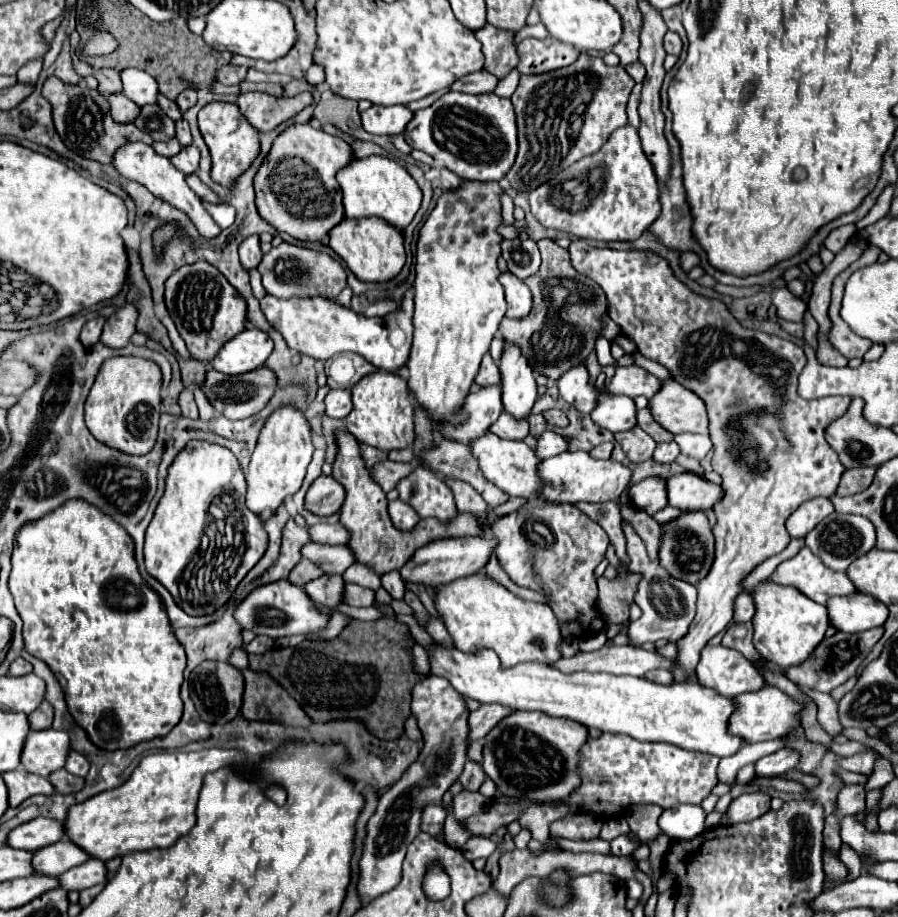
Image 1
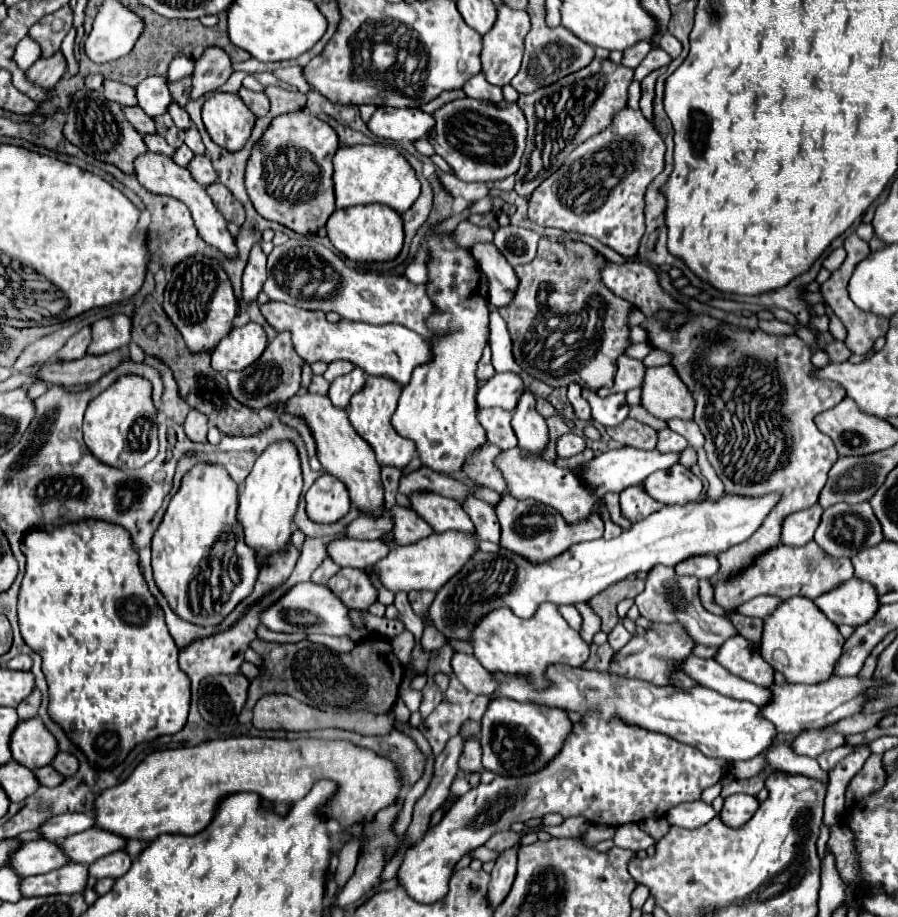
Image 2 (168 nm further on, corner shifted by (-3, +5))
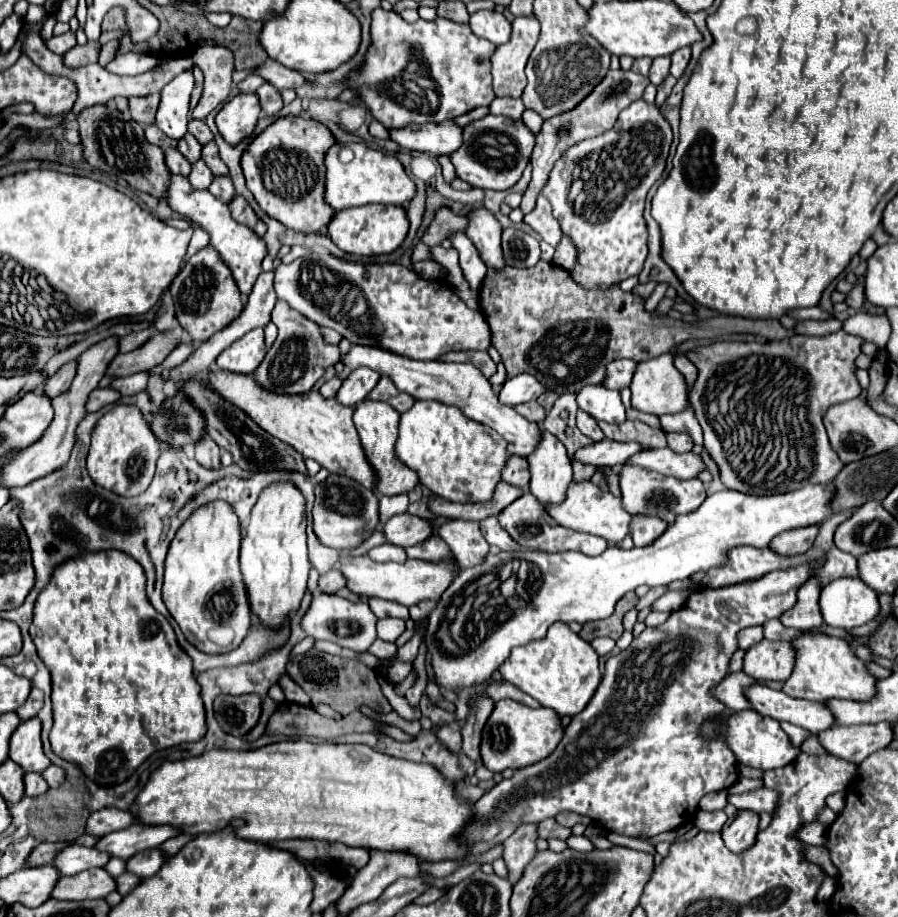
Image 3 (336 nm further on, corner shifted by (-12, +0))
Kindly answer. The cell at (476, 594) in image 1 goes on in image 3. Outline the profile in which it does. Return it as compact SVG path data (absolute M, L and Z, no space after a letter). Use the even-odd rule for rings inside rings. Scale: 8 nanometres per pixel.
M553 623L545 639L537 639L529 645L515 647L509 659L501 663L499 673L505 681L535 697L543 707L555 709L561 717L573 717L579 711L583 711L601 681L599 655L585 639L573 633L567 623Z

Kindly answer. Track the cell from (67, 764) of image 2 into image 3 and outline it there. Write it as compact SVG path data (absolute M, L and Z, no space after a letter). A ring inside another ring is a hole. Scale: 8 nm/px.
M51 765L51 767L45 769L43 777L45 777L45 781L47 781L53 789L57 789L57 787L65 781L65 769L63 769L63 767L57 767L57 765Z

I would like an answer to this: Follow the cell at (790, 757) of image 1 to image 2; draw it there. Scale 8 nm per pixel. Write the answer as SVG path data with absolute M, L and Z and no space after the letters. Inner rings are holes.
M806 730L800 732L794 740L796 754L804 754L810 758L816 758L824 750L834 750L846 746L846 736L834 730Z

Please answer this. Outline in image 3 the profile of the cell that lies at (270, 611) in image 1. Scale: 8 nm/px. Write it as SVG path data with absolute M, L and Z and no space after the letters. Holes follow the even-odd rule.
M317 591L307 613L303 615L301 619L301 629L305 631L307 637L313 637L313 639L327 639L327 641L333 641L341 647L347 647L347 649L353 649L353 651L367 651L371 647L371 643L377 639L377 631L375 631L375 623L377 623L377 617L369 611L369 605L365 601L361 603L351 603L339 595L329 595L329 593L321 593ZM339 623L349 623L349 625L357 625L357 631L351 631L349 635L339 635L337 633L337 627Z

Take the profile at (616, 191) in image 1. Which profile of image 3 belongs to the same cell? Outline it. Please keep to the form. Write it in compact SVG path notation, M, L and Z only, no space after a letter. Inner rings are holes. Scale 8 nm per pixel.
M639 99L621 111L613 129L605 131L599 137L577 143L553 167L543 195L549 199L553 207L553 217L559 221L563 233L575 237L575 245L579 249L579 263L571 269L571 273L575 281L579 281L583 287L605 289L613 283L621 283L623 279L641 273L649 253L647 225L643 219L645 197L651 185L665 171L665 159L669 155L671 139L671 125L659 113L655 103L645 103L643 99Z

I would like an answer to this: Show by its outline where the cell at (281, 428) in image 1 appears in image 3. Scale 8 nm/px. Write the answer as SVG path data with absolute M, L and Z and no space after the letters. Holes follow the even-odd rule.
M277 481L261 491L241 541L241 571L253 615L263 625L279 627L285 615L299 609L311 569L307 559L305 527L305 497L297 487L293 487L293 483Z

